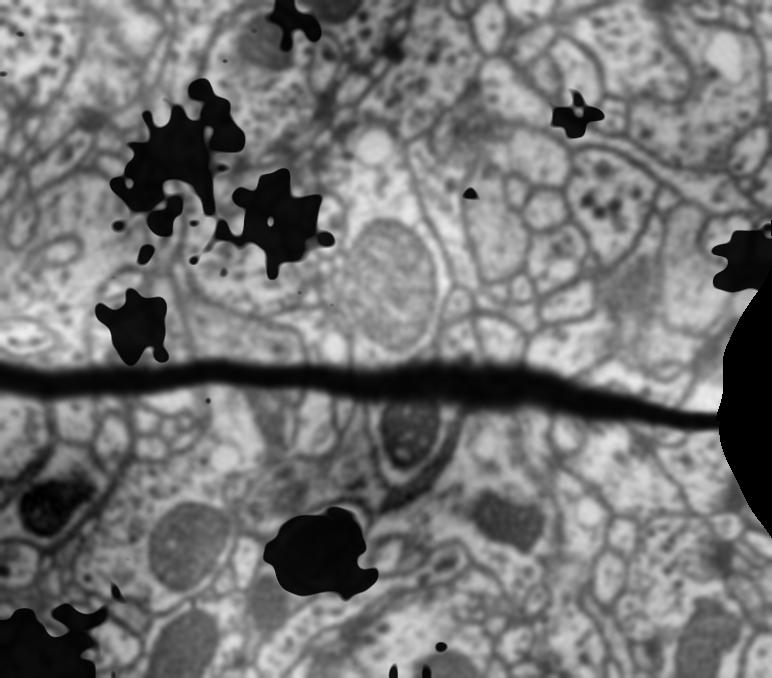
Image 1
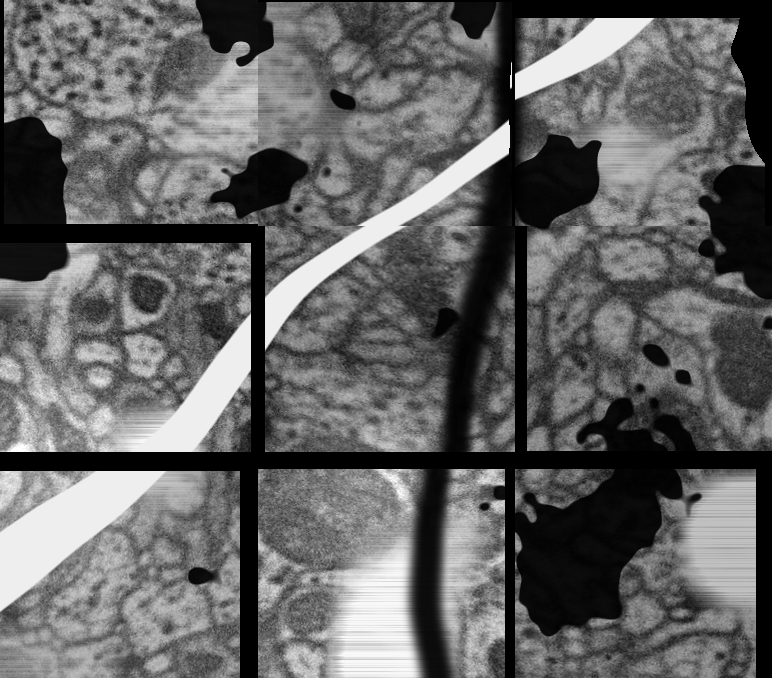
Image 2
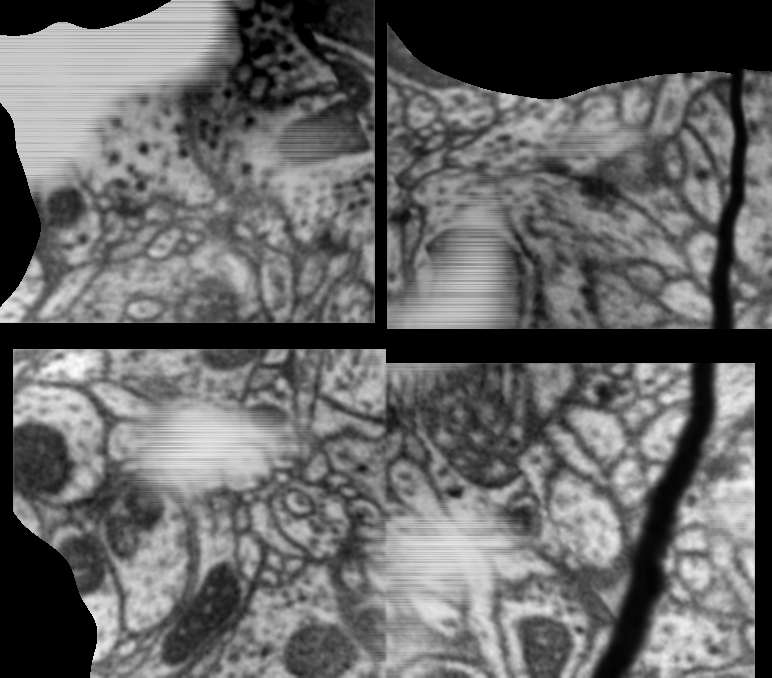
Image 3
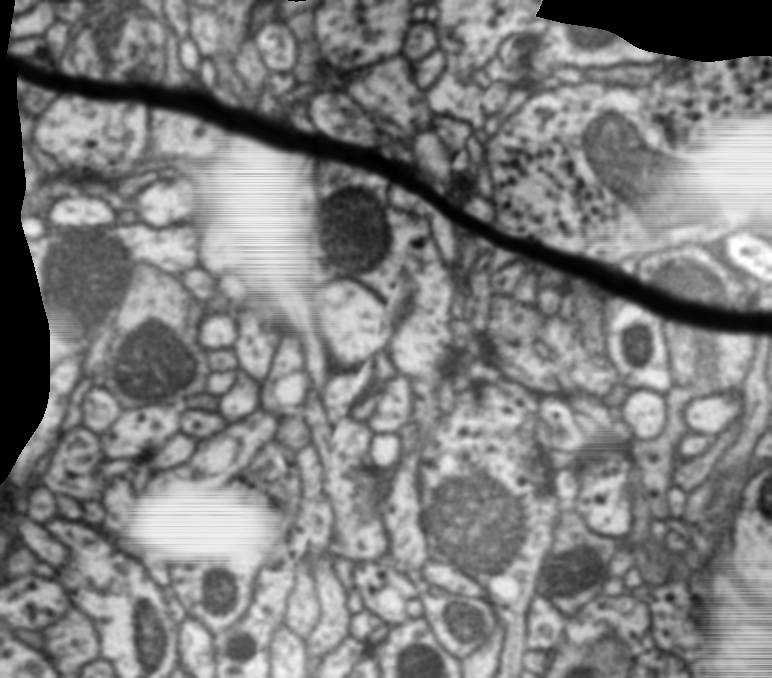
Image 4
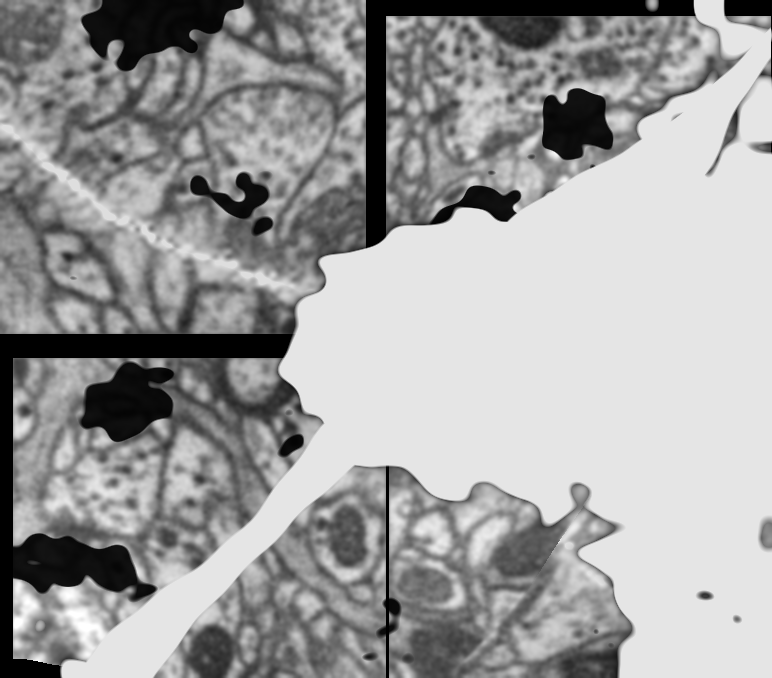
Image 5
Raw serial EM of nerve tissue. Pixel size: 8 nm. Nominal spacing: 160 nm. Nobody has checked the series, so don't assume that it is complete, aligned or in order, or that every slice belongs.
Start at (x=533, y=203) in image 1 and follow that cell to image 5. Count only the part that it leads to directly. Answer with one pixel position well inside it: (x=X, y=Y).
(x=138, y=190)

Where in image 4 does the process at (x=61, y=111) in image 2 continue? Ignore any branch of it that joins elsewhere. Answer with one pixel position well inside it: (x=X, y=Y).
(x=742, y=249)

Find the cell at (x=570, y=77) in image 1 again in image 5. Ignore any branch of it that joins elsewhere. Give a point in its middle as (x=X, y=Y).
(x=158, y=91)

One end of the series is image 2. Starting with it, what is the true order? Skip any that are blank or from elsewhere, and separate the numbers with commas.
2, 4, 5, 3, 1

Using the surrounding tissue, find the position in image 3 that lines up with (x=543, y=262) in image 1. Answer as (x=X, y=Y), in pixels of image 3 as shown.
(x=673, y=323)

